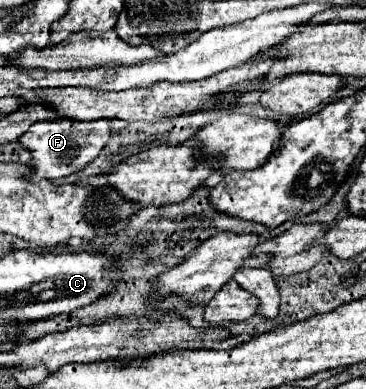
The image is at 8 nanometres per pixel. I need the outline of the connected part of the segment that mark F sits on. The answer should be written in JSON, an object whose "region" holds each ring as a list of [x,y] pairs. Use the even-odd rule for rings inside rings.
{"region":[[[62,117],[56,121],[38,121],[30,125],[30,129],[18,141],[24,149],[32,153],[32,163],[28,167],[34,169],[34,175],[30,175],[30,179],[42,181],[42,179],[60,179],[84,169],[88,163],[92,163],[98,157],[108,137],[110,131],[104,129],[98,121],[82,123],[82,121],[72,121]]]}

